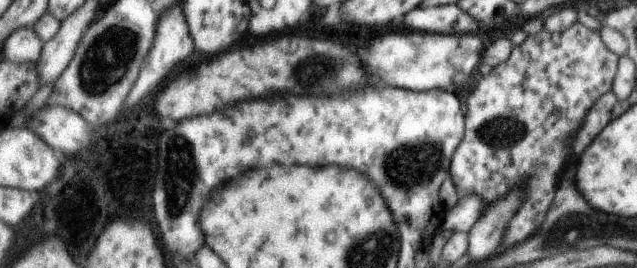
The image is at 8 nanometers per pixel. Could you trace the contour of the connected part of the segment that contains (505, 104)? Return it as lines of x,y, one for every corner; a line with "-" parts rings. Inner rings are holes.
575,21
569,27
558,31
557,33
549,33
543,29
534,34
529,34
525,40
516,46
512,46
509,57
499,65
491,68
488,74
482,75
476,86
469,94
467,98
467,135
463,138
461,145
455,150
454,157
452,159
450,177
454,181
456,187
460,187
465,192
476,193
484,200
484,205
487,207
492,204
493,201
498,201
499,198
505,198
509,194
509,187
513,185
519,185
519,183
525,183
525,201
515,211
515,215
508,221
507,227
504,229
501,248
514,246
519,242
526,241
527,238
533,235
534,231
541,226
541,223
545,221
547,211
550,210
551,203
553,203
553,193
555,193
555,175
559,173
561,169
561,163
563,163
563,157
567,153
567,141
571,139
573,131
581,125
587,109
597,102
603,94
607,93
613,85
614,75
618,71
619,56
611,53
603,42
601,41
599,32
585,27
579,21

